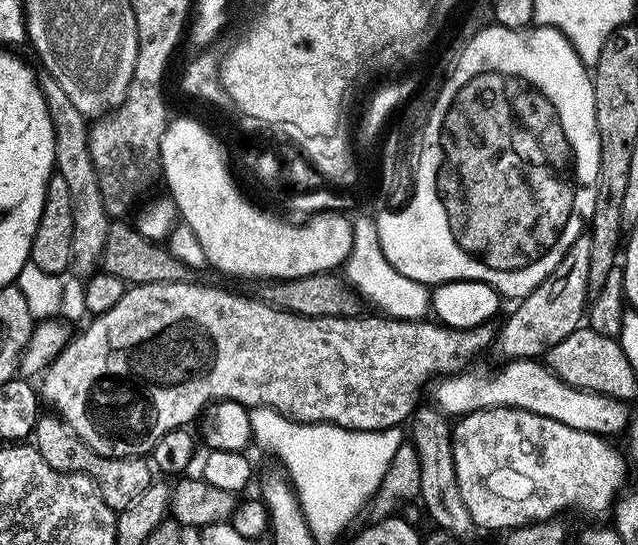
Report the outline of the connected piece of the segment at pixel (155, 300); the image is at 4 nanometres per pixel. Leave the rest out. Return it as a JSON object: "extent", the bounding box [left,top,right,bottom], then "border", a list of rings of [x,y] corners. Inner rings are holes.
{"extent":[42,281,498,459],"border":[[[189,281],[186,283],[151,283],[150,285],[132,285],[127,288],[125,295],[122,297],[122,301],[118,305],[114,306],[114,309],[110,309],[105,315],[95,316],[91,320],[93,322],[81,333],[78,334],[71,340],[68,347],[55,360],[53,360],[50,367],[44,371],[42,375],[42,381],[44,381],[44,391],[42,387],[42,399],[45,404],[48,403],[53,412],[59,418],[64,420],[65,425],[76,434],[82,440],[87,447],[92,447],[94,453],[99,455],[107,455],[113,459],[139,459],[141,457],[148,457],[153,454],[156,446],[167,434],[171,431],[178,430],[180,428],[187,428],[190,423],[194,422],[196,418],[199,420],[201,415],[208,410],[213,404],[221,403],[224,400],[230,402],[241,403],[244,407],[249,409],[254,407],[269,407],[274,409],[279,415],[284,415],[288,419],[294,419],[298,423],[329,423],[335,427],[344,427],[347,431],[385,431],[386,429],[394,429],[395,427],[403,428],[405,424],[411,420],[417,406],[418,400],[416,400],[416,394],[427,385],[428,382],[431,384],[437,377],[447,377],[449,375],[456,375],[462,371],[469,370],[469,367],[483,353],[487,347],[491,348],[496,342],[496,336],[498,334],[497,328],[492,325],[485,325],[483,327],[475,327],[469,331],[455,331],[452,327],[446,327],[436,321],[417,321],[411,323],[410,321],[402,321],[401,319],[389,319],[387,317],[375,317],[376,319],[356,319],[357,317],[349,317],[347,319],[311,319],[310,317],[302,317],[301,315],[295,315],[289,311],[280,311],[276,307],[272,307],[270,304],[261,301],[259,298],[253,297],[253,299],[247,299],[244,295],[235,295],[232,291],[223,291],[220,287],[203,287],[200,283],[195,281]],[[100,427],[125,427],[124,435],[125,439],[104,439],[100,440]]]}

